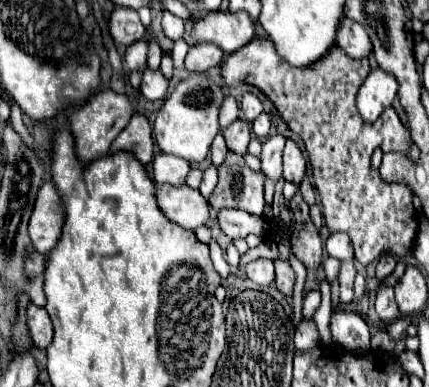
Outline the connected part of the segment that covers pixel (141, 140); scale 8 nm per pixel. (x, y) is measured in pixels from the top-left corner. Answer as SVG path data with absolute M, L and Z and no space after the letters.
M133 115L129 125L121 131L111 151L131 151L143 165L153 159L153 131L145 115Z

